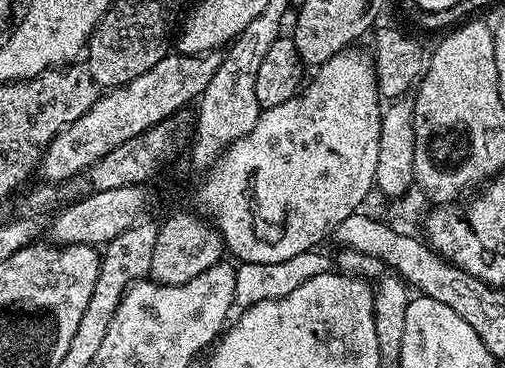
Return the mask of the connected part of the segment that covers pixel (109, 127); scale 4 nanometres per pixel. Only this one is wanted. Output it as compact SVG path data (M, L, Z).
M212 51L200 53L198 56L185 56L181 54L169 54L160 59L156 66L152 66L147 73L140 74L139 77L132 78L124 86L112 89L106 92L97 100L86 114L82 114L72 125L61 131L60 134L52 140L42 154L42 160L38 167L39 175L47 183L58 183L74 177L80 172L87 171L89 167L103 157L126 142L134 138L142 131L149 130L150 127L169 119L175 113L181 113L186 107L185 104L193 105L201 97L202 91L212 82L212 74L220 68L223 53L221 51Z

